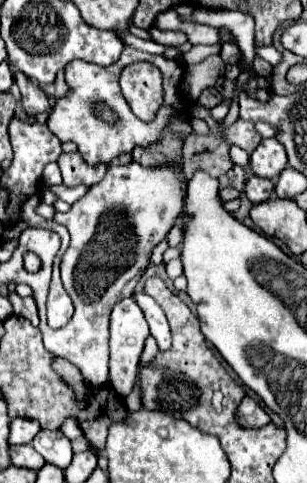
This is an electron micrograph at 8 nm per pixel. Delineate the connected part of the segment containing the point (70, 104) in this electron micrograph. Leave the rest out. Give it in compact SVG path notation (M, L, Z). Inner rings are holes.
M124 43L124 51L122 51L120 59L116 63L112 63L110 67L100 67L100 65L92 65L92 63L84 63L84 61L70 61L66 65L64 73L66 73L66 83L68 83L70 91L56 101L56 105L50 111L46 125L60 141L76 143L82 159L92 167L100 165L100 163L110 163L114 157L118 157L122 153L132 153L136 147L146 149L146 147L158 143L162 133L168 131L170 121L182 113L188 115L194 107L194 103L188 97L184 97L182 89L178 87L178 85L182 85L182 79L184 79L184 67L180 61L166 59L162 55L152 55L152 53L128 47L126 43ZM136 61L148 61L148 63L156 65L164 75L164 95L166 95L166 99L170 99L170 103L164 103L160 107L160 113L156 115L156 119L152 123L140 121L132 113L124 95L120 93L120 85L118 85L120 73L126 65L132 65ZM94 101L104 101L118 113L118 127L112 127L112 131L114 131L112 135L106 135L106 123L102 123L100 119L96 119L92 115L92 103Z

